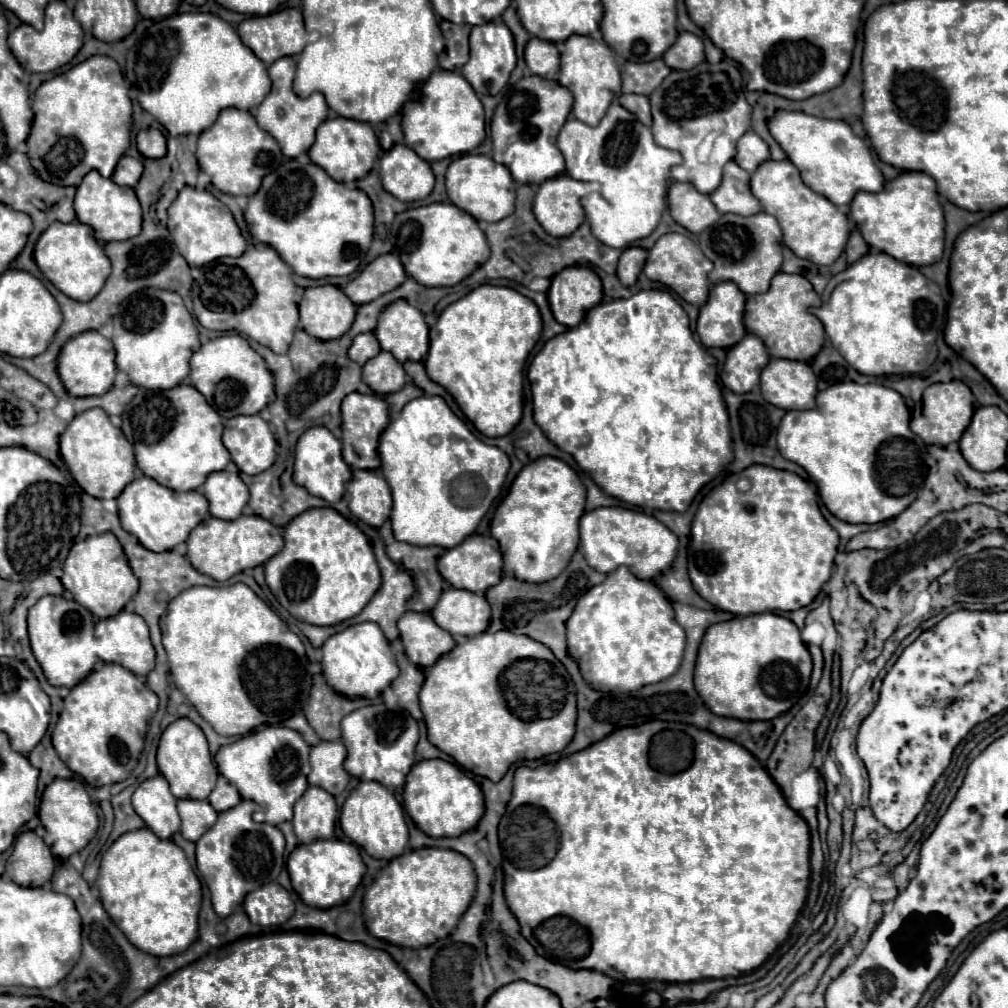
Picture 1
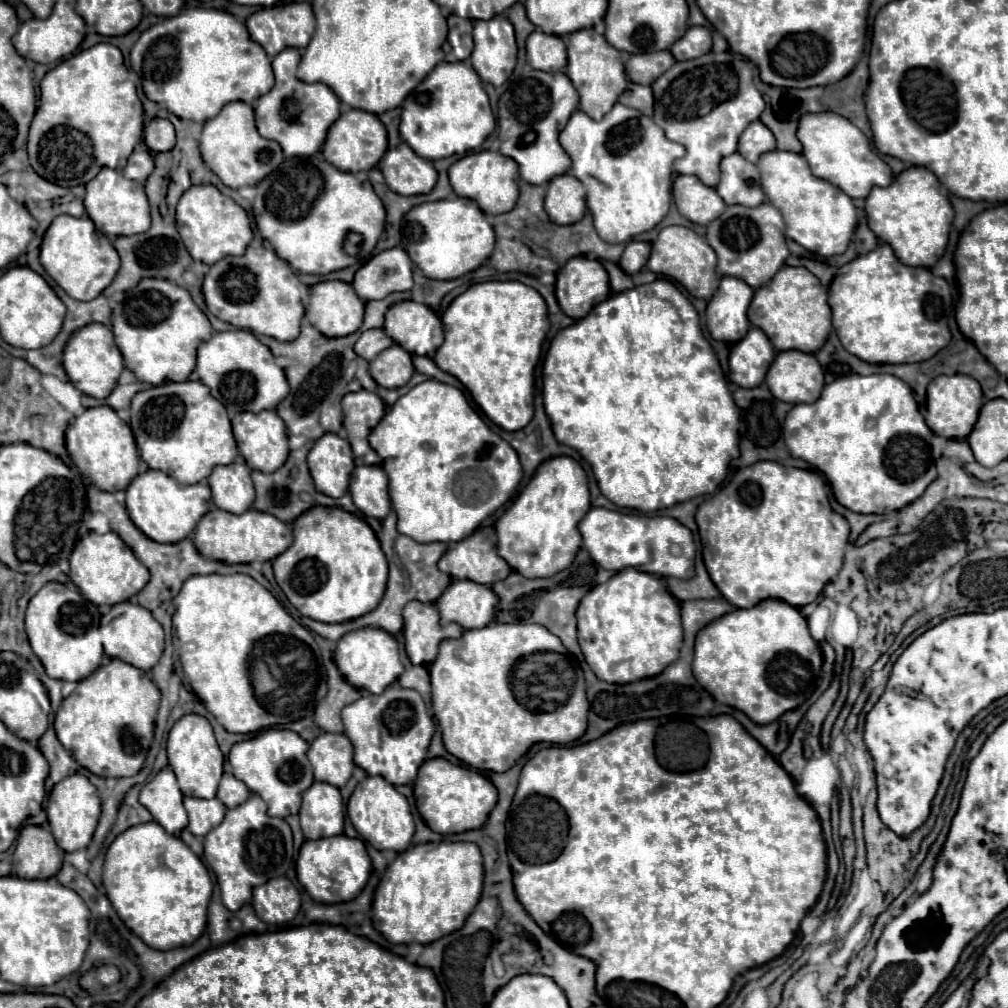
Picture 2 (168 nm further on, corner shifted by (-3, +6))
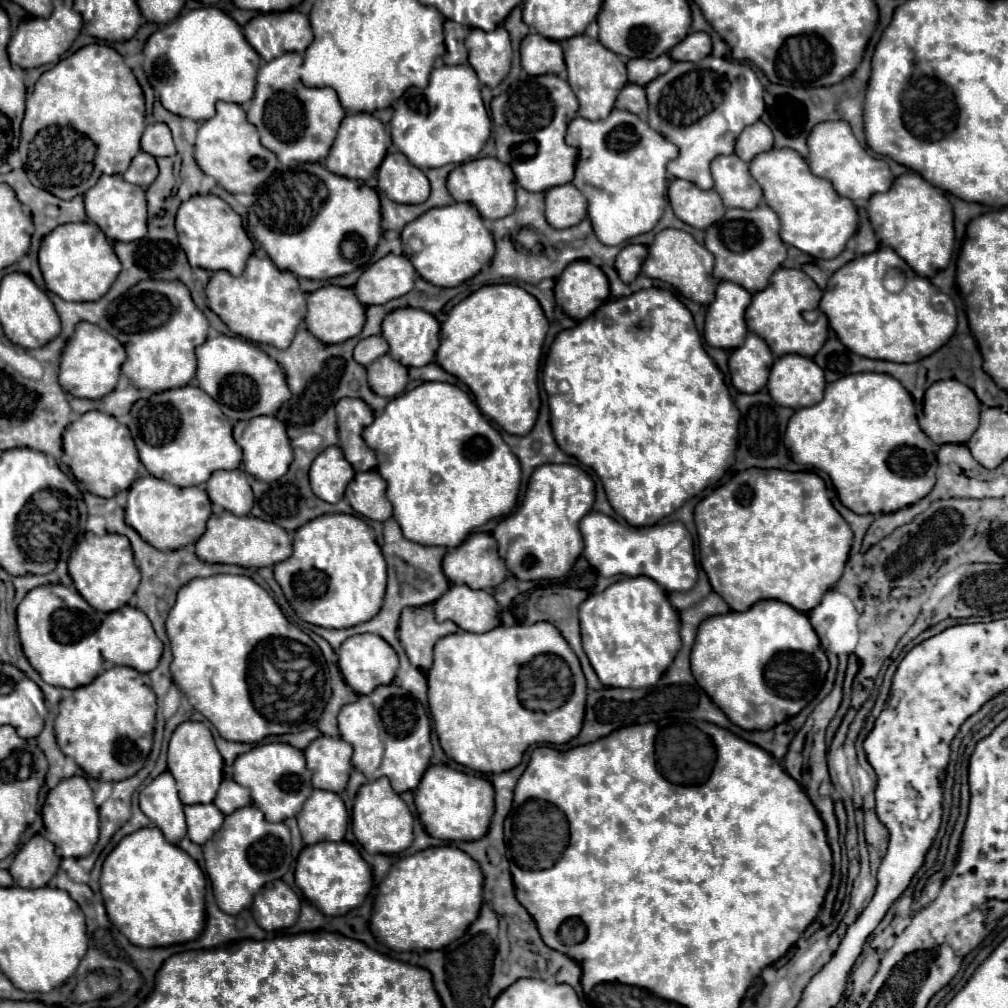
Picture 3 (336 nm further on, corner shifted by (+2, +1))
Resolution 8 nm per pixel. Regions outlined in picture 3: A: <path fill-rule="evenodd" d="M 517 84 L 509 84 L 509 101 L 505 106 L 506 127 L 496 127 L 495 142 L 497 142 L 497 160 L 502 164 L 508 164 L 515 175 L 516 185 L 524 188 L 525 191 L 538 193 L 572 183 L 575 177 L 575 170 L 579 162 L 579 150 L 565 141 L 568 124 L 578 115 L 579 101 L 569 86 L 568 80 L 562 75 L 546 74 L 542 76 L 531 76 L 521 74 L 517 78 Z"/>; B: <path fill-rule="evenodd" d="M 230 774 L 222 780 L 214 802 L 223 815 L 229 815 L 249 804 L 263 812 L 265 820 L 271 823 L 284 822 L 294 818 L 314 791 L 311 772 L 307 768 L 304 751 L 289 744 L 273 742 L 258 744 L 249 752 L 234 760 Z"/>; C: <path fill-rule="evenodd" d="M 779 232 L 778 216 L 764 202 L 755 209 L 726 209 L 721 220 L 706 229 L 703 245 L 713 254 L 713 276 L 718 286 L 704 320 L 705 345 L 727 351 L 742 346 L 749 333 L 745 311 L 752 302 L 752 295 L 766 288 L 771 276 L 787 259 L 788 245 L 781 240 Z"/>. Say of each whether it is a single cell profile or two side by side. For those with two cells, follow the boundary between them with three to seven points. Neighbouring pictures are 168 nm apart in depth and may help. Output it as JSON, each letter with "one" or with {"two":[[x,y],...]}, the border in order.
{"A":"one","B":{"two":[[230,777],[249,790],[252,802]]},"C":{"two":[[718,281],[734,281],[752,294]]}}

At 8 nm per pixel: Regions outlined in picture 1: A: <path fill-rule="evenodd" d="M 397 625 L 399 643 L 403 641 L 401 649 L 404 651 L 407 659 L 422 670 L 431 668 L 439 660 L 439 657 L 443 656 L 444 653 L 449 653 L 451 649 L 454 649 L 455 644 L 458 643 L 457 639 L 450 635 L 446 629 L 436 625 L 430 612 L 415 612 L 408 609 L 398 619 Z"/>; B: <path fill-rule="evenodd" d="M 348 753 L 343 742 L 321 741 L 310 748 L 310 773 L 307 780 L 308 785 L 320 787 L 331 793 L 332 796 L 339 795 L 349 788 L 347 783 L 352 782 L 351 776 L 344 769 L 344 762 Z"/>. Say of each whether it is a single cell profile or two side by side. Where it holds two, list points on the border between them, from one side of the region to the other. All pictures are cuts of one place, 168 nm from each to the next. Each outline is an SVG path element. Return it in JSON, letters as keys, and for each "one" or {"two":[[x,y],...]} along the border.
{"A":"one","B":"one"}

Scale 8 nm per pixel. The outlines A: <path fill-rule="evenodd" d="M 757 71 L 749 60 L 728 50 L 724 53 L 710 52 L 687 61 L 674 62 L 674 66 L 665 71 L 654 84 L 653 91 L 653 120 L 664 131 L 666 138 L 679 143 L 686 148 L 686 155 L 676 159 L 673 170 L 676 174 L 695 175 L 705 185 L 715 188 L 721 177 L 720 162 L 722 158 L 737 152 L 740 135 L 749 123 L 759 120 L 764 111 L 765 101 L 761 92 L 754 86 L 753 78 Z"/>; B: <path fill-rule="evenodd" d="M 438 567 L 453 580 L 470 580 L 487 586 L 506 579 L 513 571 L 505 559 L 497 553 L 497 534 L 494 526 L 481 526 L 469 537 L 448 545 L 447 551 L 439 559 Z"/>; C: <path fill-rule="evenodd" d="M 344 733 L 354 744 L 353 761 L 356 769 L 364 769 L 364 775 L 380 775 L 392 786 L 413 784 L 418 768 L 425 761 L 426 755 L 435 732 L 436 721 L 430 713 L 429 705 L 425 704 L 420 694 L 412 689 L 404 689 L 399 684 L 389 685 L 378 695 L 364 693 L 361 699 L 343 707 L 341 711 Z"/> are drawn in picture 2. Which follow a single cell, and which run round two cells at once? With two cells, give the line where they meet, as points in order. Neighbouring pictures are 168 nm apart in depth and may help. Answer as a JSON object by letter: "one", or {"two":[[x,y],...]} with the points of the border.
{"A":"one","B":"one","C":"one"}

